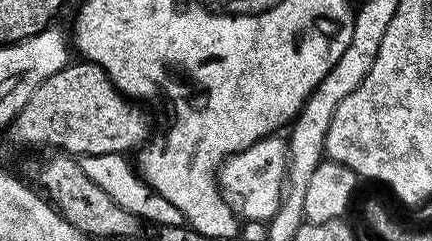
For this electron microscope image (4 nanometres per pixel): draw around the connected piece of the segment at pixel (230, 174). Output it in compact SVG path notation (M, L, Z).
M281 136L260 138L243 152L233 154L219 171L221 194L234 214L251 222L268 223L279 209L289 164L289 147Z

